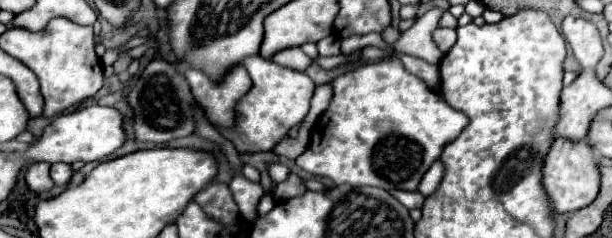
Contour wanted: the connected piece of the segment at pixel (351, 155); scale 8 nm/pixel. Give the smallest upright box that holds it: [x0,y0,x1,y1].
[295,58,467,190]

